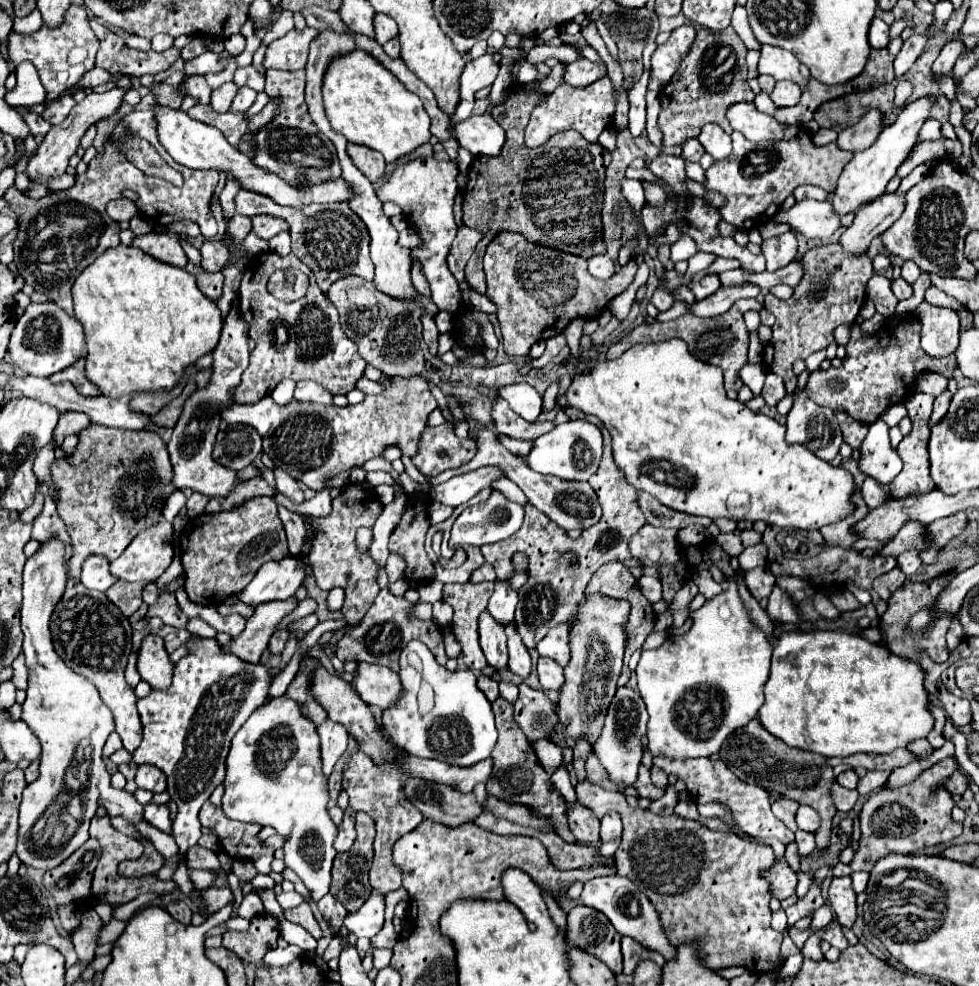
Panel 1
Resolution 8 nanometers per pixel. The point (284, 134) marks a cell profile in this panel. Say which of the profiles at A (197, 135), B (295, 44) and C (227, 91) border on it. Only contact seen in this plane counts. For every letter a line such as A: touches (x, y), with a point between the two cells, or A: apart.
A: touches (287, 180)
B: touches (285, 71)
C: apart

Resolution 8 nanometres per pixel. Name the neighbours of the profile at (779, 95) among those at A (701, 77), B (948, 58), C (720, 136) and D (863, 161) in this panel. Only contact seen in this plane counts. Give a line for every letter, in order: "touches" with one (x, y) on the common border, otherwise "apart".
A: apart
B: apart
C: apart
D: apart

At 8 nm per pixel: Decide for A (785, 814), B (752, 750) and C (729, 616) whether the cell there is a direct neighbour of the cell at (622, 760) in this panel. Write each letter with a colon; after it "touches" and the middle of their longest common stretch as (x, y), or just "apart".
A: apart
B: apart
C: touches (640, 697)

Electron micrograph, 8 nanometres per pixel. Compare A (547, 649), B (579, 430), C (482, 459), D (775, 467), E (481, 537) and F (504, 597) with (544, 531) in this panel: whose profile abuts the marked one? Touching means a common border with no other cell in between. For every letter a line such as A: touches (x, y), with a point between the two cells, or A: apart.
A: touches (549, 630)
B: touches (603, 443)
C: touches (598, 502)
D: touches (616, 463)
E: touches (511, 534)
F: touches (515, 607)

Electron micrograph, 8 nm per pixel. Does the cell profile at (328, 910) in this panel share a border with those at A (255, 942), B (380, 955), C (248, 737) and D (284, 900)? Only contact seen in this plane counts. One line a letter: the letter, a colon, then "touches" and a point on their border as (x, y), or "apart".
A: apart
B: apart
C: touches (323, 896)
D: apart

